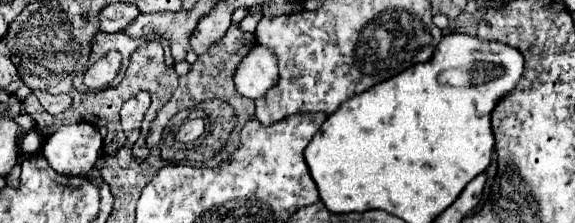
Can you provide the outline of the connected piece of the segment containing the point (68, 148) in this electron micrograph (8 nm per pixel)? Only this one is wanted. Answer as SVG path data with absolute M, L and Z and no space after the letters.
M87 122L61 126L43 146L43 156L59 174L85 176L103 154L99 129Z

